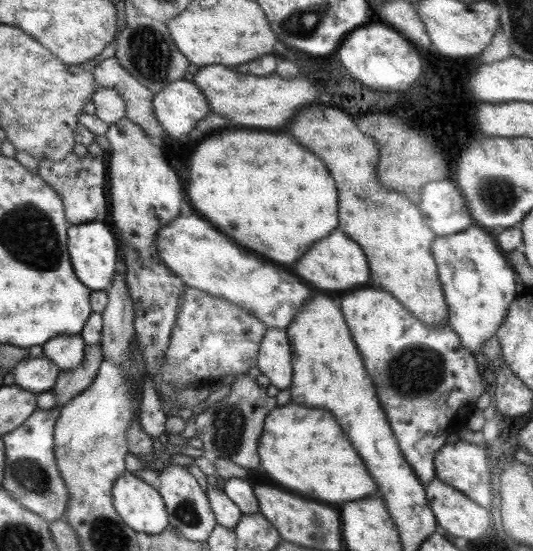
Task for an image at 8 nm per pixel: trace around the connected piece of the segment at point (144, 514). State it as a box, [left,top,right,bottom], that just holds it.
[111,471,168,535]

